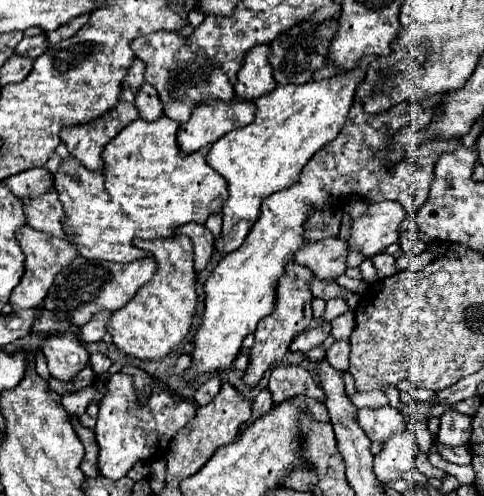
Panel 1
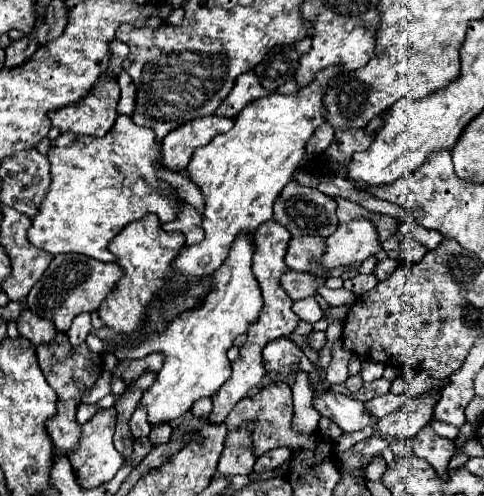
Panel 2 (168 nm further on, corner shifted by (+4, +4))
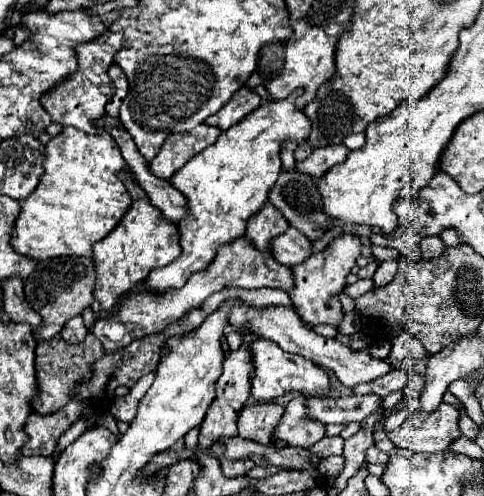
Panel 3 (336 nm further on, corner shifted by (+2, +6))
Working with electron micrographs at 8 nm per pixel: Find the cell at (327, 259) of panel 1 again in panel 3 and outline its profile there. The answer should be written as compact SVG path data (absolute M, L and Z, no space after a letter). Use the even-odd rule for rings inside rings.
M289 228L279 238L273 238L271 252L277 262L291 268L295 264L301 264L303 260L307 260L313 254L313 244L307 236L299 234L299 230Z

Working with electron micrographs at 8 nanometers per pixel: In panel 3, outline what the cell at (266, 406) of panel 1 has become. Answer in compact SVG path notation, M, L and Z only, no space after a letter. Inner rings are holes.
M221 460L221 470L227 478L237 478L247 474L255 464L251 460Z

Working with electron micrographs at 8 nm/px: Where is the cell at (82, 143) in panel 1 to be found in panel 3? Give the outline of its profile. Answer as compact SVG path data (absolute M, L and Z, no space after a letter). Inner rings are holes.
M107 32L99 38L79 46L79 70L77 74L71 74L63 86L57 86L47 98L43 98L43 108L49 112L51 120L61 126L73 126L77 130L83 130L87 134L97 134L95 122L105 116L105 106L115 94L113 80L109 78L109 68L113 64L115 54L121 50L121 32Z

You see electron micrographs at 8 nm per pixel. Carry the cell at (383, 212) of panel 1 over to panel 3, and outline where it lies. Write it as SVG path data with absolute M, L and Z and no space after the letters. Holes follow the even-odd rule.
M341 234L323 252L313 254L299 266L291 268L291 272L295 276L295 286L289 292L289 296L291 296L295 310L303 322L307 322L307 324L335 324L335 328L339 328L345 314L343 314L337 294L345 286L345 276L355 266L359 256L361 256L359 236L357 234Z

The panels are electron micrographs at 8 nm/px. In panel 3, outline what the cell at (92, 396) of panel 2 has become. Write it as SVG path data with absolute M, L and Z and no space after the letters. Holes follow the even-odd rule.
M239 238L239 242L231 242L231 246L221 246L217 258L211 262L211 266L203 272L191 274L187 284L183 288L165 290L165 292L151 292L143 290L133 296L125 296L121 300L121 306L117 312L111 313L106 318L99 318L93 326L93 334L102 342L105 351L114 352L129 345L136 338L140 339L149 334L157 334L165 330L171 324L177 324L187 312L193 308L201 308L201 304L215 292L223 288L283 288L289 292L293 288L293 272L275 262L271 254L255 250L245 238Z

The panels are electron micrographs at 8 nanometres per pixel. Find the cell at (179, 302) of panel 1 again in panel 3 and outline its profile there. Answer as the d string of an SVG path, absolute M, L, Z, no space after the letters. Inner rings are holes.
M121 174L121 178L133 198L131 210L123 216L119 226L111 234L107 234L107 238L99 240L93 246L93 262L99 274L95 298L101 302L103 310L113 310L121 296L133 286L141 284L153 268L167 266L181 254L177 226L159 218L159 212L155 210L155 206L151 206L151 202L147 202L147 194L143 194L143 190L131 180L131 174Z

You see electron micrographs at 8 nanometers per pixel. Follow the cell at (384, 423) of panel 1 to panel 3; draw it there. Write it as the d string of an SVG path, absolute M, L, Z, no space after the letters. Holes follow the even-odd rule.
M259 338L257 342L251 344L253 348L253 366L255 366L255 378L253 378L253 398L259 402L269 402L275 400L281 394L287 392L303 392L307 396L325 396L329 392L329 376L327 372L311 360L299 356L299 354L289 354L283 352L275 342Z

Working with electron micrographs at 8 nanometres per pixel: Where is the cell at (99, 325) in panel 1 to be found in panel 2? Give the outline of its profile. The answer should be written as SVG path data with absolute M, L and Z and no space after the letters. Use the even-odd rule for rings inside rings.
M85 312L85 314L79 314L79 316L73 320L67 336L69 336L71 344L77 346L77 344L85 342L85 338L87 338L89 332L91 332L91 318L89 318L89 314Z

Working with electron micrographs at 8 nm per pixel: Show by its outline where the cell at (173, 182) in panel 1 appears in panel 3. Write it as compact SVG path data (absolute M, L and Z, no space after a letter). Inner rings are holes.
M103 116L99 120L99 134L91 136L75 128L63 128L63 132L51 138L45 146L47 158L43 162L45 174L41 176L35 192L19 202L21 216L15 224L15 250L35 260L47 260L55 256L93 256L93 244L103 240L131 208L129 192L119 180L121 172L129 166L123 160L119 146L107 132L109 126L117 126L119 120Z

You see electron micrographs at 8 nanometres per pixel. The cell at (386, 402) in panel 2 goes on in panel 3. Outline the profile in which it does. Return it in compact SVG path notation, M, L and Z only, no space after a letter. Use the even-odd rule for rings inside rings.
M377 394L347 396L347 398L307 398L307 414L321 422L363 422L371 412L383 406L383 398Z

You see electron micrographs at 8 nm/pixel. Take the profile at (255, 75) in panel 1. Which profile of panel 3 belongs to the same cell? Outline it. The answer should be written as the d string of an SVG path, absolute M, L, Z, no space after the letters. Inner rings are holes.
M243 86L239 88L231 100L211 118L207 118L207 124L211 126L219 126L221 130L227 130L229 126L233 126L235 122L243 120L251 110L255 110L261 104L261 96L255 94L251 88Z

